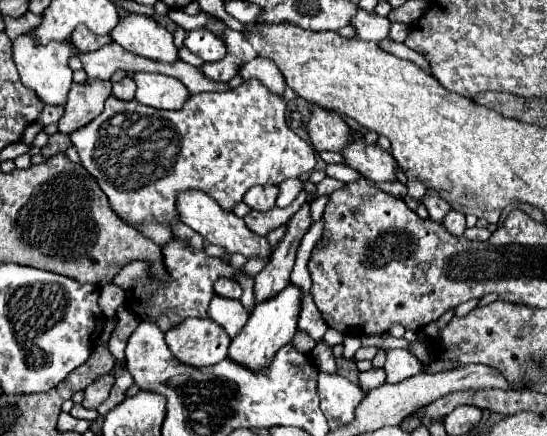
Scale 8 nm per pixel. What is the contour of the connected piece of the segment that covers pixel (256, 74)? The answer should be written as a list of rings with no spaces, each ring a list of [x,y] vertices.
[[[256,57],[252,61],[248,61],[248,65],[242,65],[242,71],[238,73],[244,81],[248,79],[258,79],[262,85],[266,85],[266,89],[270,89],[270,93],[284,97],[286,91],[286,81],[280,73],[280,69],[276,67],[274,61],[264,59],[264,57]]]

